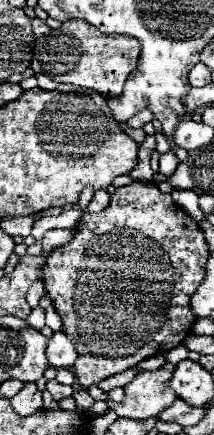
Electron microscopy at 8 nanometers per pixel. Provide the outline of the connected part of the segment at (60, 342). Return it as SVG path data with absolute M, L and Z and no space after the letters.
M63 331L53 333L53 337L47 343L47 359L51 367L73 367L77 359L77 349L75 345L67 339Z

